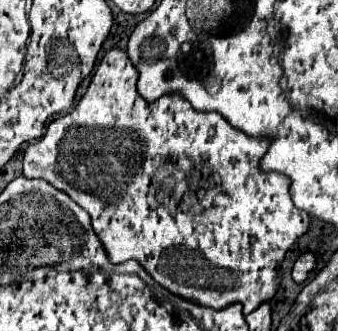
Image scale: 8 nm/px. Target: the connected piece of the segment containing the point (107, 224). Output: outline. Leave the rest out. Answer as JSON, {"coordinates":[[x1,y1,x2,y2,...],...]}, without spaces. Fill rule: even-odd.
{"coordinates":[[111,49,101,59,87,93,75,109,51,121,47,133,27,147,23,175,49,181,81,205,91,215,93,229,111,263,135,259,167,291,213,309,223,309,239,301,247,315,275,295,277,267,291,245,309,229,309,215,293,205,285,175,259,171,259,159,267,151,267,139,245,135,221,113,195,111,179,95,165,95,147,103,139,97,135,83,137,69,131,65,127,53],[159,159,183,169,185,177,175,179,175,175,167,175,159,187,153,185],[211,173,221,177,221,185,215,185],[207,181,211,189,199,187],[195,203,203,207,197,215,189,213,189,207]]}

